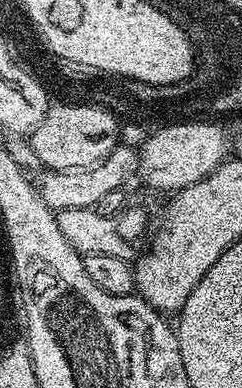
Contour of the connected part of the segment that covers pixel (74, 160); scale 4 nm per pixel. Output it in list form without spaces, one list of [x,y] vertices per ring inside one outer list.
[[[78,102],[50,106],[41,124],[33,130],[33,149],[45,169],[75,171],[79,167],[93,167],[119,146],[118,116],[112,110],[104,111],[104,106]]]

